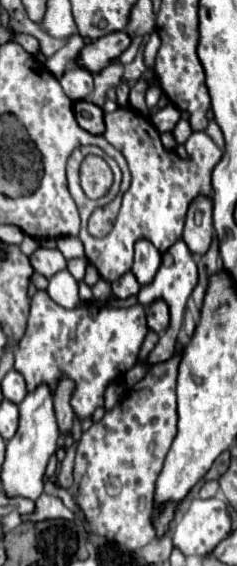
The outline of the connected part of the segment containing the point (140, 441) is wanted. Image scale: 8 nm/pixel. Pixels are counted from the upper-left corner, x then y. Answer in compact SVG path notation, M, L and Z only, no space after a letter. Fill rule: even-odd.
M181 351L175 353L171 359L163 363L149 365L147 375L135 383L119 403L105 413L105 417L87 429L79 441L77 457L75 457L75 483L71 485L71 495L79 503L81 511L85 513L87 521L91 523L93 531L101 537L115 541L119 547L137 549L145 547L155 539L153 529L153 491L155 479L163 469L165 455L177 435L177 397L175 397L175 383L177 371L181 363Z

